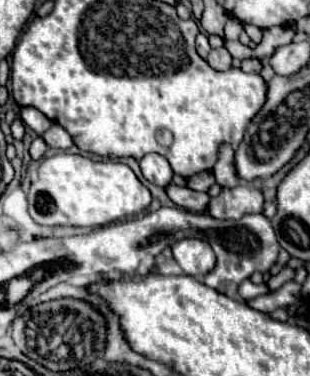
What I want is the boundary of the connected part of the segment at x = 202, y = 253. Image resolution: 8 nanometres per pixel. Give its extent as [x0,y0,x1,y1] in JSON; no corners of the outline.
[171,238,215,278]

